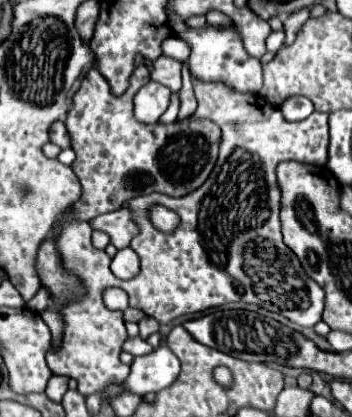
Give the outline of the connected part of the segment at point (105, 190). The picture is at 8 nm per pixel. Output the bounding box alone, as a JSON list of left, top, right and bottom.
[65,55,221,222]

